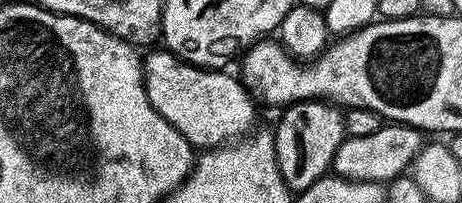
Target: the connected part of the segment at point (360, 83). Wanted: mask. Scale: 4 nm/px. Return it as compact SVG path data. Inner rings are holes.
M376 23L357 33L336 40L322 54L323 65L319 65L319 69L300 67L287 54L287 50L279 44L278 40L264 39L246 50L245 56L242 58L244 61L241 80L247 86L248 93L262 104L264 101L267 105L290 107L291 97L299 97L302 102L311 101L311 89L315 89L315 93L340 93L340 102L357 109L371 109L383 119L390 118L393 111L389 107L385 107L381 103L381 99L374 94L374 90L369 84L368 69L365 68L368 62L367 49L369 43L373 43L373 35L381 34L384 31L384 26Z

